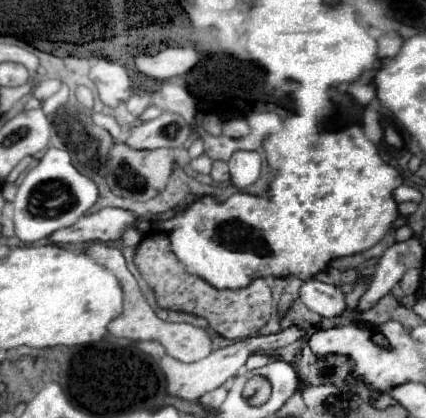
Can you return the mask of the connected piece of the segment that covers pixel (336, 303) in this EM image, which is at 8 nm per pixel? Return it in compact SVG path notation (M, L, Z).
M317 279L303 281L299 289L299 299L305 303L307 309L323 317L337 317L345 311L345 295L341 293L341 289Z

